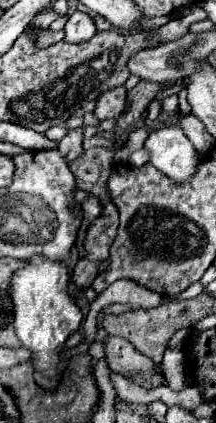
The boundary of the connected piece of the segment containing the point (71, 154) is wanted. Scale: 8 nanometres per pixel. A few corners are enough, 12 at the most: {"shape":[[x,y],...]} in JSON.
{"shape":[[83,128],[69,130],[57,150],[67,164],[83,152]]}

